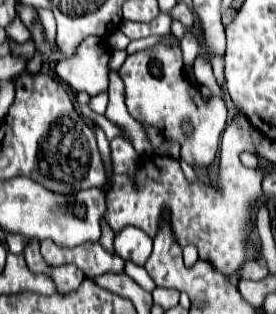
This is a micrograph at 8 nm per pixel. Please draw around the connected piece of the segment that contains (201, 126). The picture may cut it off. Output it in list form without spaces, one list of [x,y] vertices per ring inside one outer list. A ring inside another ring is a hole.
[[[157,45],[157,47],[149,49],[149,51],[137,51],[133,55],[127,55],[125,63],[119,67],[117,73],[119,73],[119,77],[123,79],[123,85],[125,85],[125,105],[127,105],[127,111],[131,113],[131,117],[141,121],[141,123],[145,123],[145,125],[151,125],[151,127],[159,129],[163,133],[163,137],[167,137],[171,141],[177,141],[181,145],[181,159],[187,161],[191,167],[195,167],[195,165],[207,167],[207,165],[211,165],[211,161],[217,155],[219,135],[223,133],[225,123],[227,123],[227,107],[225,107],[225,103],[221,99],[203,101],[199,91],[197,91],[197,87],[191,85],[189,81],[185,81],[183,68],[182,52],[179,47]],[[185,121],[189,121],[193,125],[193,133],[191,135],[183,133],[181,125]]]

